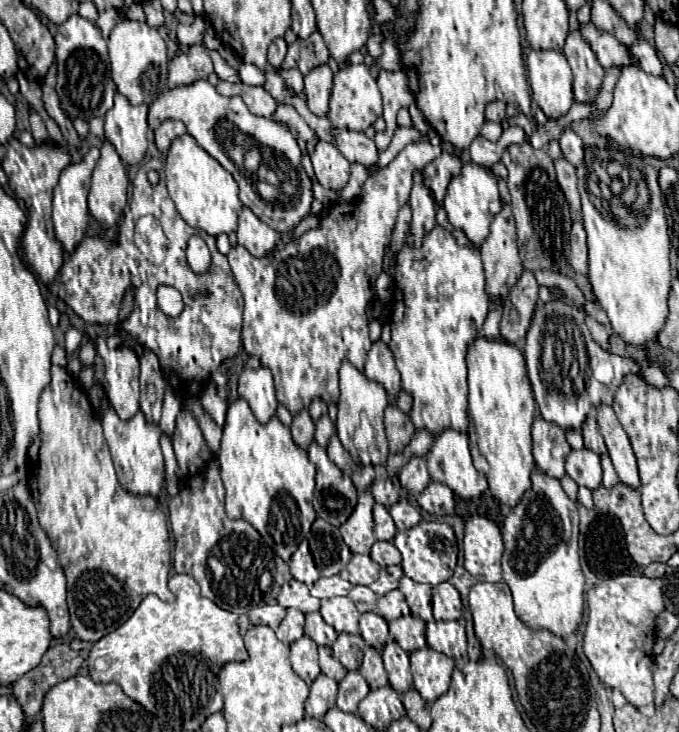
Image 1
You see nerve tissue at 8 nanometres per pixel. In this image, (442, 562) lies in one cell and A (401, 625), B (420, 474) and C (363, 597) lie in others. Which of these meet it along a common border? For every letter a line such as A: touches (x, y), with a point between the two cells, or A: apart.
A: apart
B: apart
C: apart

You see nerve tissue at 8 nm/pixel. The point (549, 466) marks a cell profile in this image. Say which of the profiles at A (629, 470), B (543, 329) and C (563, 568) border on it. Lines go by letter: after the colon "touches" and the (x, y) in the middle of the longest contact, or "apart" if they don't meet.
A: apart
B: touches (550, 421)
C: touches (546, 473)

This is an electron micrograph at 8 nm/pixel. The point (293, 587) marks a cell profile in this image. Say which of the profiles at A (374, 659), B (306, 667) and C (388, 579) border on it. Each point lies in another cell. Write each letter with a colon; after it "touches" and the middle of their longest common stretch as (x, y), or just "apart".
A: apart
B: apart
C: apart

